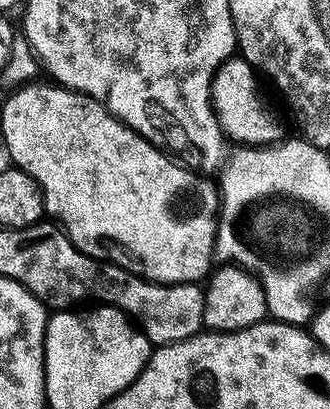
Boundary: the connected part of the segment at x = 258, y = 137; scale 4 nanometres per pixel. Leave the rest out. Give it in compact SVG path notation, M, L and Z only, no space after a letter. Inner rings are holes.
M236 57L228 61L213 81L215 112L228 140L235 142L236 139L236 144L248 147L274 147L284 138L283 127L278 117L271 112L259 82L260 76L246 59Z

